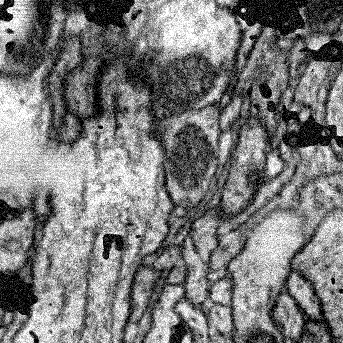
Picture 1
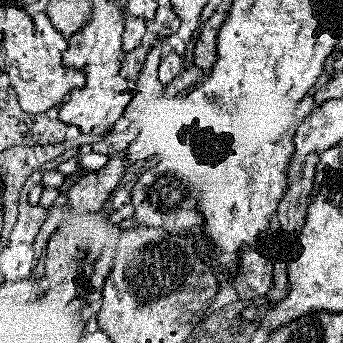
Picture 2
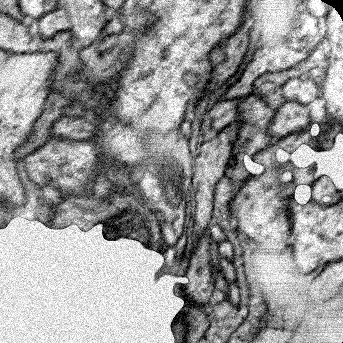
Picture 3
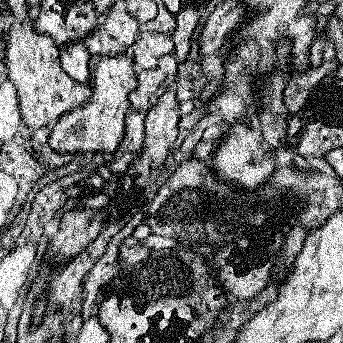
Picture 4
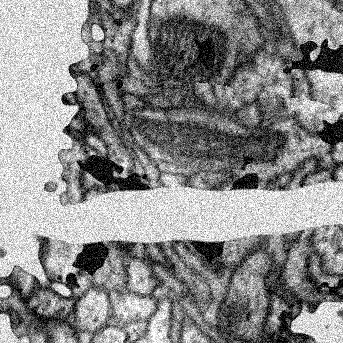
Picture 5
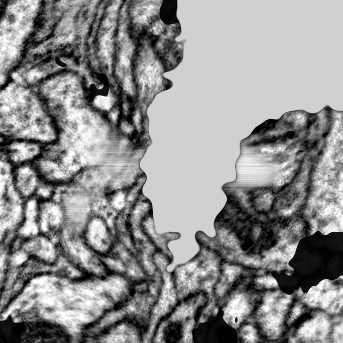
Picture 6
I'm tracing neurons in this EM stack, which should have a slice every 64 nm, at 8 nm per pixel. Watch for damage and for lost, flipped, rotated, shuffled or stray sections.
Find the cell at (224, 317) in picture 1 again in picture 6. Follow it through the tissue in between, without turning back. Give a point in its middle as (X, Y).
(44, 248)

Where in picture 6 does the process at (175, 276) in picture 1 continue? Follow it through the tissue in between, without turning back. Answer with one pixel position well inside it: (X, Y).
(99, 234)

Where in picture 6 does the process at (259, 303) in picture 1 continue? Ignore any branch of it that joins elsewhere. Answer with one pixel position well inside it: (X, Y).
(85, 143)

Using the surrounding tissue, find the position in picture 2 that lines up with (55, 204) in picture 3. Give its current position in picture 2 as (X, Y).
(218, 299)

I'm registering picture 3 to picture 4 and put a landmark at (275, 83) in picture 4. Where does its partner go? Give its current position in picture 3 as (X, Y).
(158, 21)

